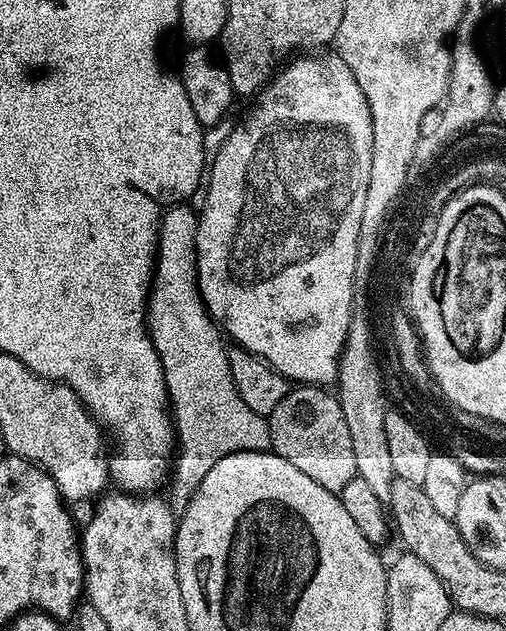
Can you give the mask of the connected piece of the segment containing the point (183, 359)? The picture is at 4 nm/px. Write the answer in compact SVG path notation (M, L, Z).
M173 204L168 207L170 210L160 215L159 229L157 231L157 256L155 259L155 269L149 288L149 305L147 307L147 325L149 328L149 339L153 342L155 352L159 356L159 364L163 368L165 377L165 392L167 395L168 405L171 407L171 417L173 420L173 433L175 435L175 457L171 463L171 477L167 482L167 501L174 515L179 516L187 508L191 496L203 484L203 476L223 460L223 456L231 456L235 452L266 452L271 447L271 432L269 431L269 419L266 417L287 396L291 389L289 379L284 378L278 370L272 370L261 358L256 358L251 352L237 348L234 349L233 366L229 363L229 354L225 351L226 339L219 329L212 316L207 312L207 308L201 299L201 293L197 287L197 216L198 211L189 207L189 204Z

